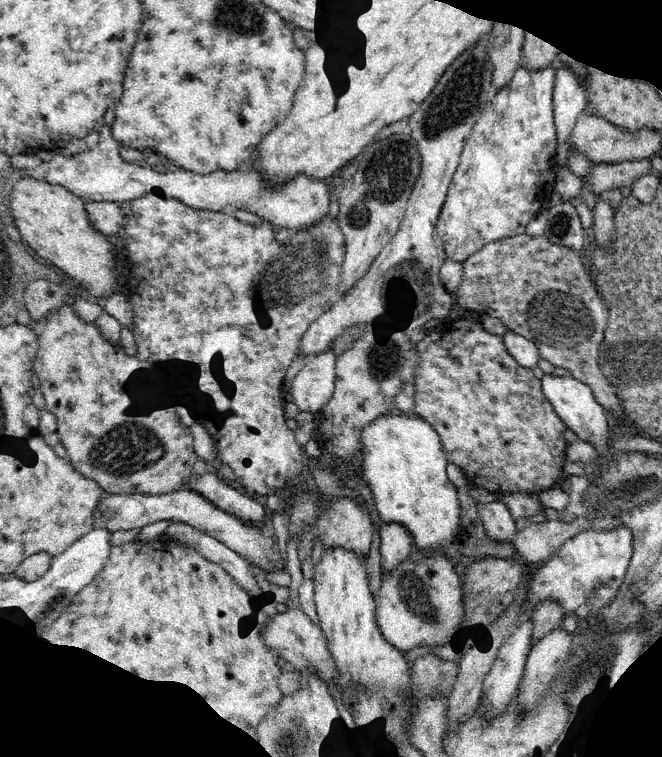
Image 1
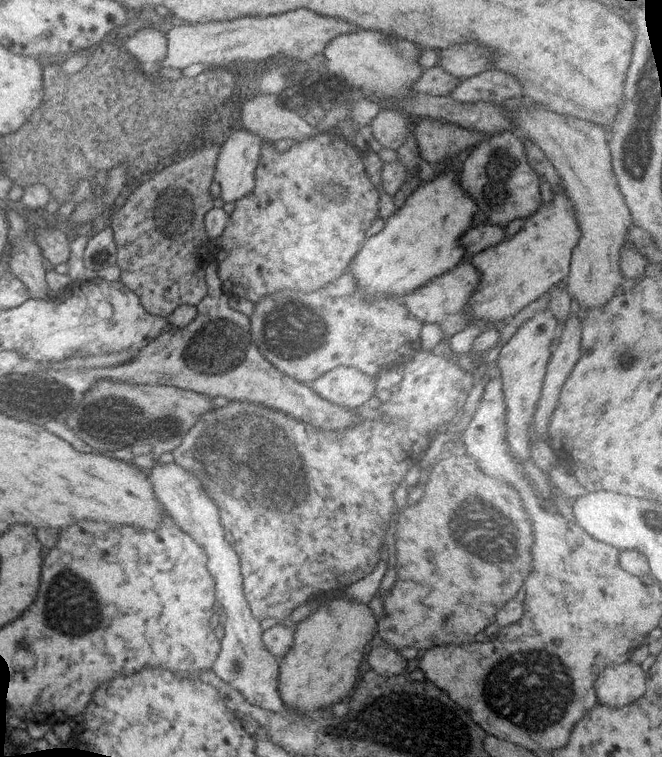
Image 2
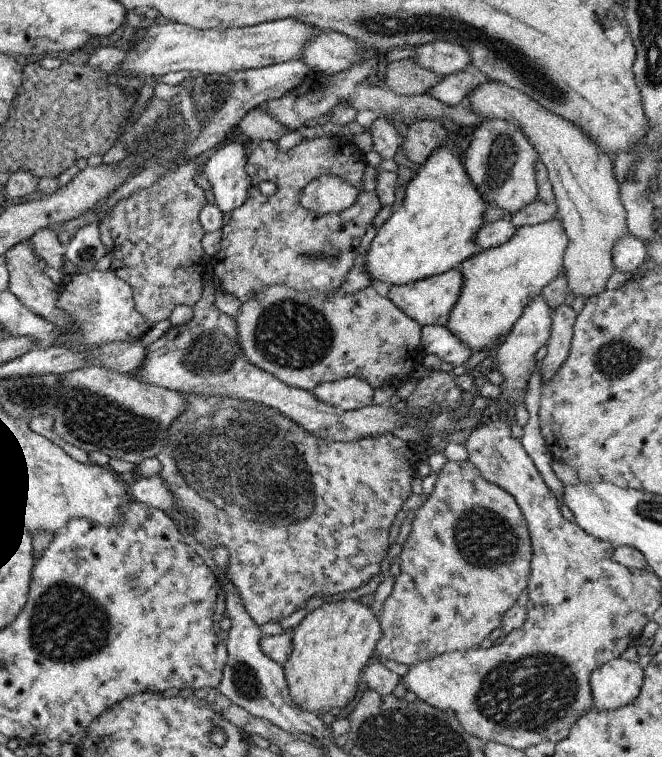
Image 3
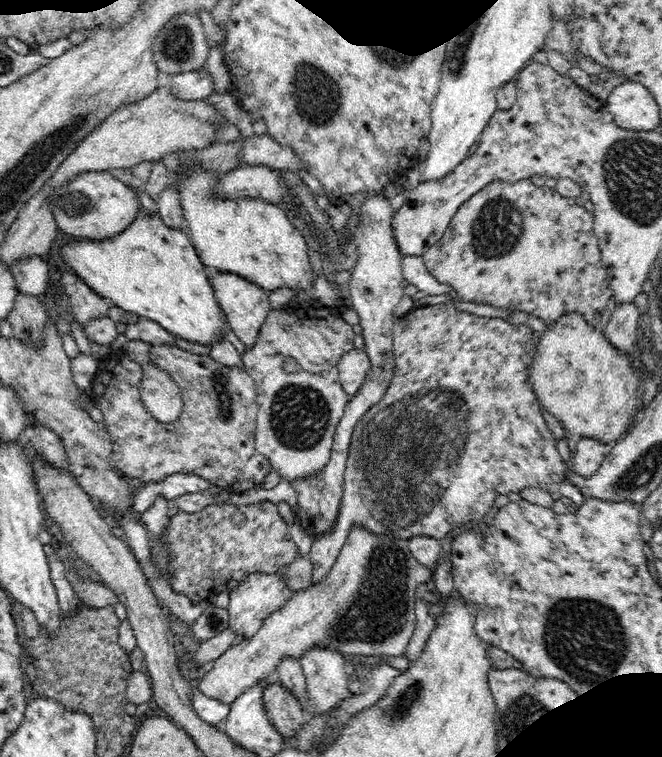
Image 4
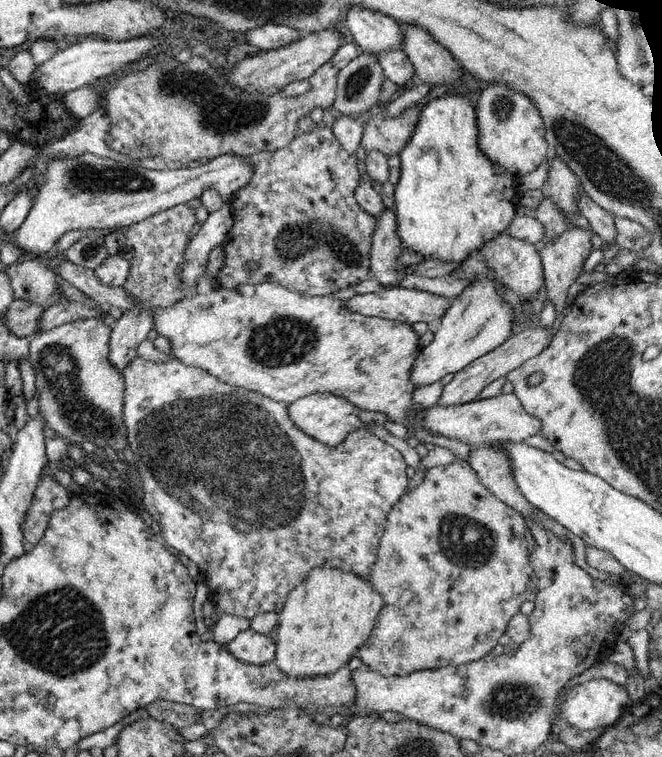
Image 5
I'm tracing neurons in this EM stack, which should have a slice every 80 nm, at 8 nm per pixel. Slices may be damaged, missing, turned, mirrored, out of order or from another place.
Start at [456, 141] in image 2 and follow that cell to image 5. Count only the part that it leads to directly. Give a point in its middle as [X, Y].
[388, 136]

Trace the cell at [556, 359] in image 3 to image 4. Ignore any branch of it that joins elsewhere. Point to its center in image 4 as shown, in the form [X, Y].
[262, 150]

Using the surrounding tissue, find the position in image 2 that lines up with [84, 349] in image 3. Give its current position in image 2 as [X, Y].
[92, 353]

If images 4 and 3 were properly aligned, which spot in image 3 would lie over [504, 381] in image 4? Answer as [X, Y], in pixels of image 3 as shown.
[326, 561]

